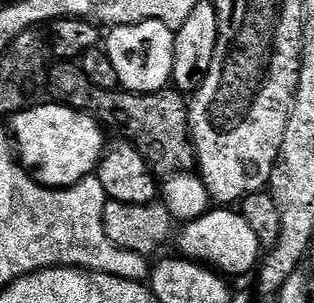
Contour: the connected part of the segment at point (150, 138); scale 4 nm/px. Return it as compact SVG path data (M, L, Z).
M93 84L93 90L97 92L97 100L82 102L78 109L100 119L107 118L106 129L116 130L119 133L116 135L138 146L156 179L166 180L179 174L190 174L196 169L195 146L191 142L191 121L187 115L189 102L178 90L168 88L152 94L132 94L130 90L122 88L97 88L97 84Z

